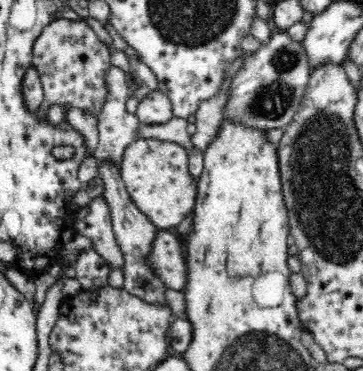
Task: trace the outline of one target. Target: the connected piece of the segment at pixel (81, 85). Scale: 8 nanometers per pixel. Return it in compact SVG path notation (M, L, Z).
M59 18L43 27L33 42L32 66L37 69L43 83L44 99L37 110L37 120L47 121L48 110L54 105L71 106L98 114L107 96L105 72L111 64L109 48L84 20Z

